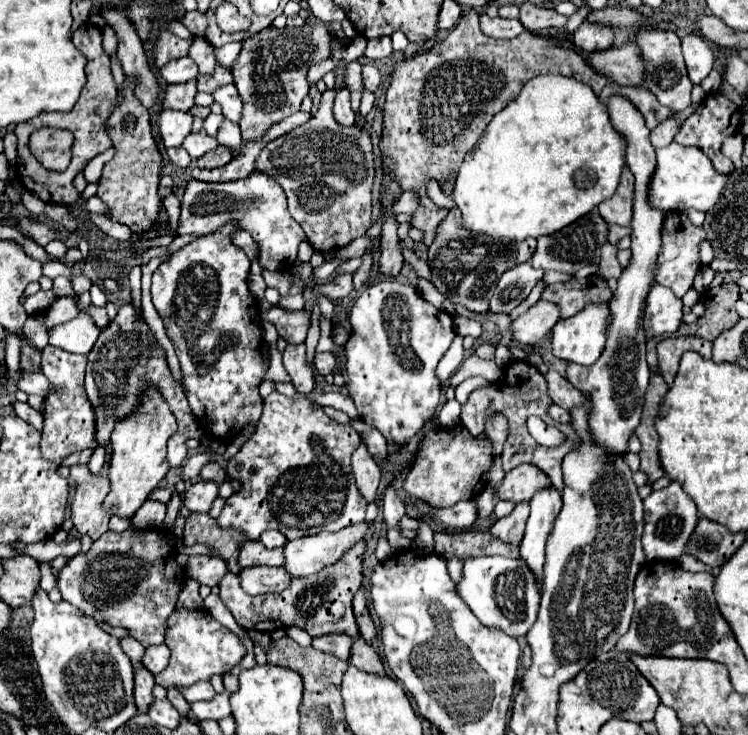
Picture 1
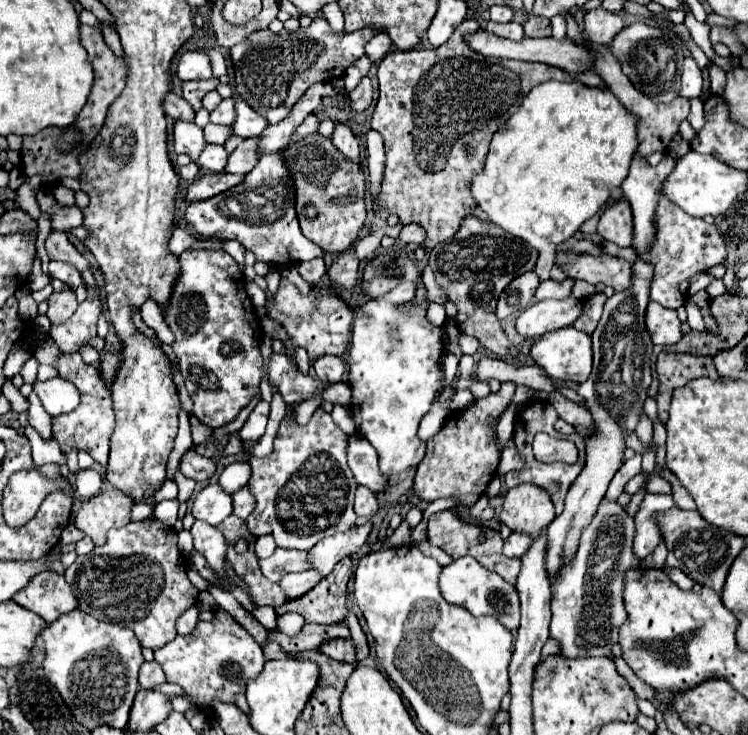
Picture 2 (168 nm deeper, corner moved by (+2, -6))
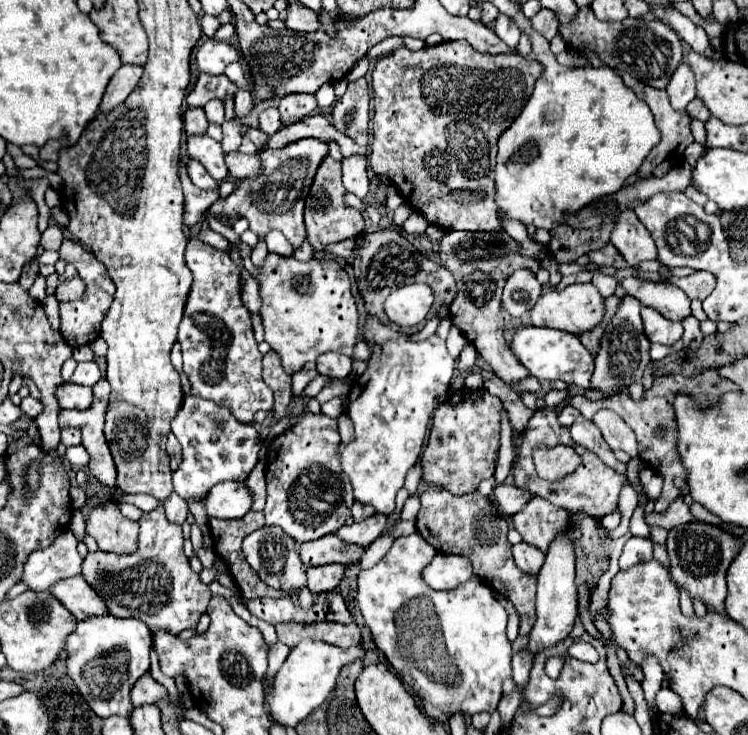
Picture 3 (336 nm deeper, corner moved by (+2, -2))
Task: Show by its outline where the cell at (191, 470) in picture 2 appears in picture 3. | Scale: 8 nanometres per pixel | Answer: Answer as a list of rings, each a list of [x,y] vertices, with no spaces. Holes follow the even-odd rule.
[[[172,433],[168,435],[166,451],[170,455],[170,467],[172,467],[172,471],[176,471],[176,463],[180,463],[180,443],[178,443],[178,439]]]

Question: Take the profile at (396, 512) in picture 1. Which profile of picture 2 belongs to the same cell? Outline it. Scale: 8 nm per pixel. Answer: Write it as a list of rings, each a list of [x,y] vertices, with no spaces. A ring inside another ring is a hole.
[[[354,433],[348,445],[348,465],[360,485],[368,485],[374,491],[384,491],[388,481],[384,479],[382,471],[378,471],[378,455],[370,447],[370,443]]]

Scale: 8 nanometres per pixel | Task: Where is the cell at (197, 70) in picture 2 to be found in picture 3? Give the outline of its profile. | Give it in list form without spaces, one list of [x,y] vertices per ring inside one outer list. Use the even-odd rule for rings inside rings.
[[[208,39],[196,49],[198,69],[212,75],[222,75],[226,65],[240,61],[240,51],[234,41],[216,41]]]

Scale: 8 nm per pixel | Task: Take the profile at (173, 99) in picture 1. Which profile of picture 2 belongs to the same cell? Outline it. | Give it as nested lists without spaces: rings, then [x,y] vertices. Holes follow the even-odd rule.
[[[204,79],[204,81],[188,81],[182,85],[182,97],[190,103],[190,107],[194,111],[198,111],[202,107],[202,97],[216,89],[218,85],[218,79]]]

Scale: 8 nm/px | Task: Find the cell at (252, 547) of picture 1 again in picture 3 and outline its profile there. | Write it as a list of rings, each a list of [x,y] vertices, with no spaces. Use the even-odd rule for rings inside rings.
[[[324,535],[316,541],[308,541],[308,543],[300,545],[300,557],[304,559],[306,567],[328,565],[328,563],[352,565],[352,563],[360,561],[364,551],[366,551],[366,547],[354,545],[354,543],[344,543],[336,535]]]

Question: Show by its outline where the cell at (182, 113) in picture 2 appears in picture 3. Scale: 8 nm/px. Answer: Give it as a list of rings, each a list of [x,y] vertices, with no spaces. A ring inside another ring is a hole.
[[[188,109],[184,115],[184,125],[188,135],[204,135],[208,129],[208,119],[204,109]]]

